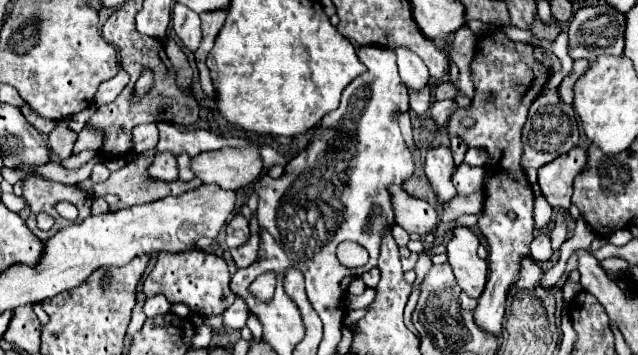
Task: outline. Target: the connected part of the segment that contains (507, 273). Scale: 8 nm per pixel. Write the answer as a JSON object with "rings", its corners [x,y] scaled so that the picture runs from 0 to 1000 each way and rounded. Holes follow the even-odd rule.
{"rings":[[[787,85],[762,90],[746,101],[746,146],[737,180],[740,231],[743,231],[743,276],[734,304],[715,304],[702,338],[699,372],[702,383],[718,383],[734,417],[752,417],[765,434],[759,462],[759,586],[749,614],[749,642],[762,665],[765,682],[765,744],[768,777],[765,800],[746,862],[746,913],[784,946],[787,896],[793,873],[796,811],[809,800],[815,772],[815,738],[831,710],[831,682],[837,670],[837,620],[834,620],[834,575],[837,546],[834,524],[824,501],[824,485],[815,462],[818,445],[818,361],[824,349],[828,304],[850,265],[862,203],[859,192],[837,163],[834,118],[803,118]],[[727,327],[740,327],[746,338],[743,361],[727,361],[721,338]],[[793,597],[809,597],[809,620],[799,620]]]}

